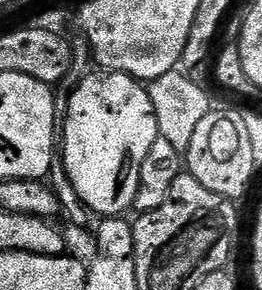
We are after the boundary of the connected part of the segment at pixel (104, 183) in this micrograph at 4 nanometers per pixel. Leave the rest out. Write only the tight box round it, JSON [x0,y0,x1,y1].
[62,72,160,216]

